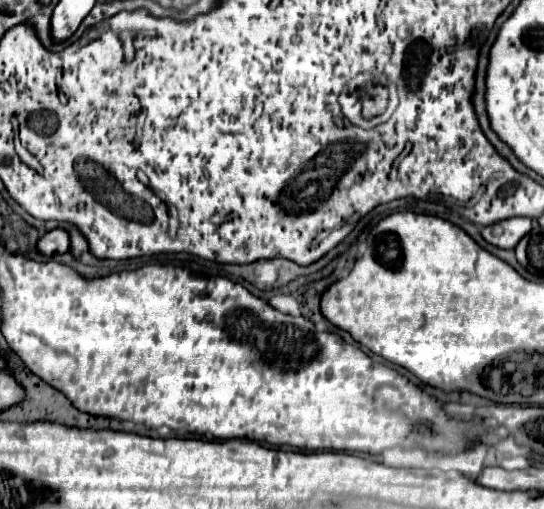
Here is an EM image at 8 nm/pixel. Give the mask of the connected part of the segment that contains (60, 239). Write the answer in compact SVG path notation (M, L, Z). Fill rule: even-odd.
M56 228L52 232L46 232L38 240L38 252L42 256L58 256L58 254L64 254L68 248L70 248L68 234L64 230L60 230L60 228Z

